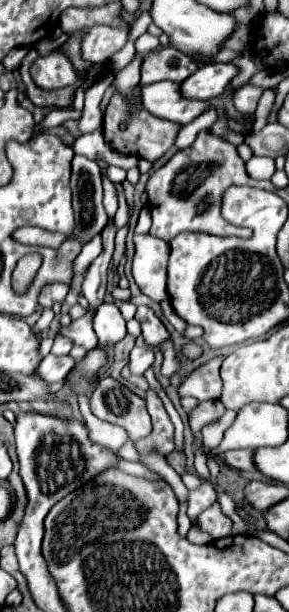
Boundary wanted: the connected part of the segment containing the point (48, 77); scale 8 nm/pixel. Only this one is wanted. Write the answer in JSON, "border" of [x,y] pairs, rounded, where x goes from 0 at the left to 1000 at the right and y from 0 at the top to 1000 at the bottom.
{"border":[[[176,85],[170,92],[135,92],[107,108],[107,127],[149,147],[197,147],[225,141],[253,141],[273,134],[273,124],[232,95],[225,85]]]}

